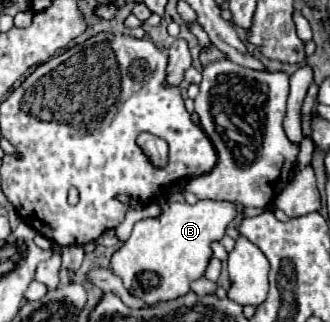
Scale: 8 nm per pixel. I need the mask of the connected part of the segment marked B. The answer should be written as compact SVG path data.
M200 200L198 204L174 202L156 220L136 222L130 238L112 254L110 270L122 278L126 290L144 300L156 304L184 296L190 290L190 282L200 278L212 256L210 242L220 240L228 222L236 216L236 208L230 202Z

